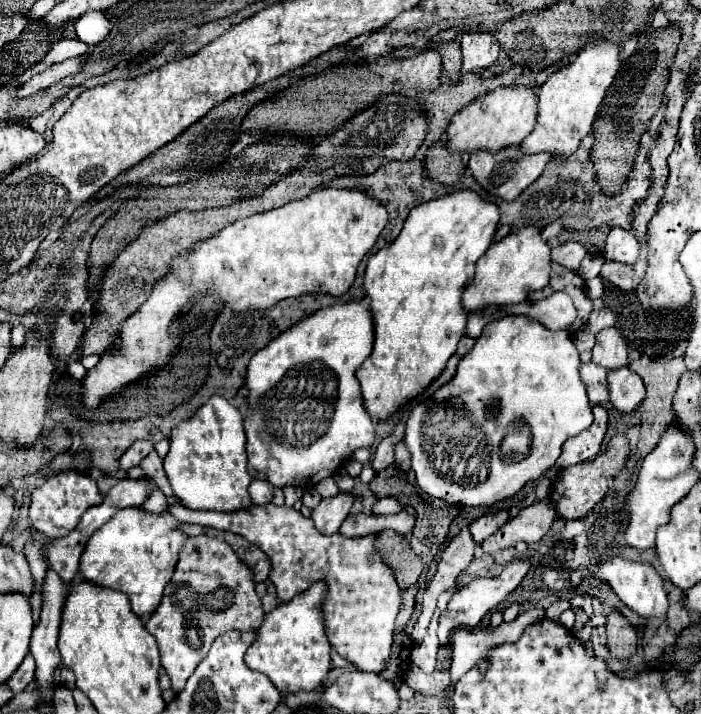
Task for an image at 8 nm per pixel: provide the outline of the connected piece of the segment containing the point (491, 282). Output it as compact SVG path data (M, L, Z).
M523 228L521 232L509 234L497 244L491 244L487 252L477 260L475 278L465 288L461 304L467 314L481 312L489 306L511 306L527 298L529 292L541 290L549 284L551 272L551 248L541 238L537 228Z

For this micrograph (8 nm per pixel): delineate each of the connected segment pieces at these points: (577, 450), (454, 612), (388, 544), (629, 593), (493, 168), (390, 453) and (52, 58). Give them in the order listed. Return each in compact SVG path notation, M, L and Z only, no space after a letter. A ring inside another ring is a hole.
M593 406L593 416L595 416L595 422L583 434L577 434L563 444L563 452L557 460L557 468L567 468L599 454L601 442L607 430L609 414L603 406Z
M515 558L513 562L509 562L509 564L505 566L505 570L503 570L497 578L475 578L469 586L459 588L459 590L453 594L453 598L451 598L451 602L449 602L449 606L447 606L447 610L439 616L439 630L437 630L437 634L439 634L439 644L441 644L441 646L447 646L447 644L451 642L451 634L453 634L457 628L475 628L475 626L479 626L479 622L483 620L483 616L485 616L491 608L495 608L509 592L513 592L513 590L521 584L521 580L523 580L525 574L529 572L529 568L531 568L531 560L527 560L527 558Z
M385 530L375 540L375 552L389 568L393 568L399 590L405 590L419 580L423 564L413 554L413 550L409 546L409 538L397 536L397 532Z
M611 556L603 562L599 562L595 572L597 572L599 578L609 582L609 586L623 600L623 604L629 606L631 610L635 610L639 616L643 616L643 618L655 618L655 616L663 618L667 614L669 600L667 600L667 594L663 590L663 578L653 568L653 564L633 562L633 560L627 560L623 556Z
M519 146L501 150L501 152L475 152L471 154L469 160L469 170L473 174L473 178L477 180L477 184L493 196L499 196L503 200L513 200L517 198L529 184L533 184L533 180L537 180L537 176L541 176L545 164L549 162L549 154L523 154L519 150Z
M397 428L391 436L387 436L377 446L377 452L373 456L373 470L375 472L379 472L379 470L383 470L395 462L395 444L399 444L401 440L403 440L403 428Z
M59 38L51 44L49 52L45 54L45 58L37 64L33 64L25 74L19 76L19 82L23 84L25 80L29 80L33 74L37 72L43 72L45 68L61 62L61 60L67 60L67 58L73 58L73 56L79 56L79 54L85 54L87 52L87 44L83 44L79 38Z

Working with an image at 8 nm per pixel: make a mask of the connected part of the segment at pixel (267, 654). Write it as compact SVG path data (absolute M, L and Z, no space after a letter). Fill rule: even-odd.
M315 584L309 592L297 594L291 602L279 604L265 614L257 638L245 652L245 664L251 670L265 674L281 694L297 694L301 690L317 690L331 668L329 650L325 640L325 626L321 620L321 600L325 598L325 584Z

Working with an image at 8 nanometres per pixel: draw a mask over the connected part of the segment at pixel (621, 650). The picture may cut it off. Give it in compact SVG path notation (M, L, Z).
M611 612L607 616L607 646L609 646L609 652L615 656L615 658L629 658L635 654L637 650L637 634L635 634L635 628L623 620L623 614L621 612Z

